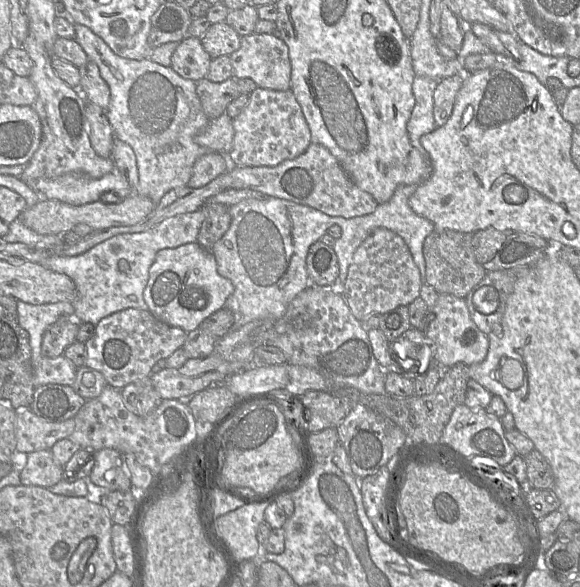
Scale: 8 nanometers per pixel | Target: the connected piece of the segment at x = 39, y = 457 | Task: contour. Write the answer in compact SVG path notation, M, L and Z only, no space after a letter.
M51 450L30 452L20 472L21 484L49 488L63 479L63 467Z

